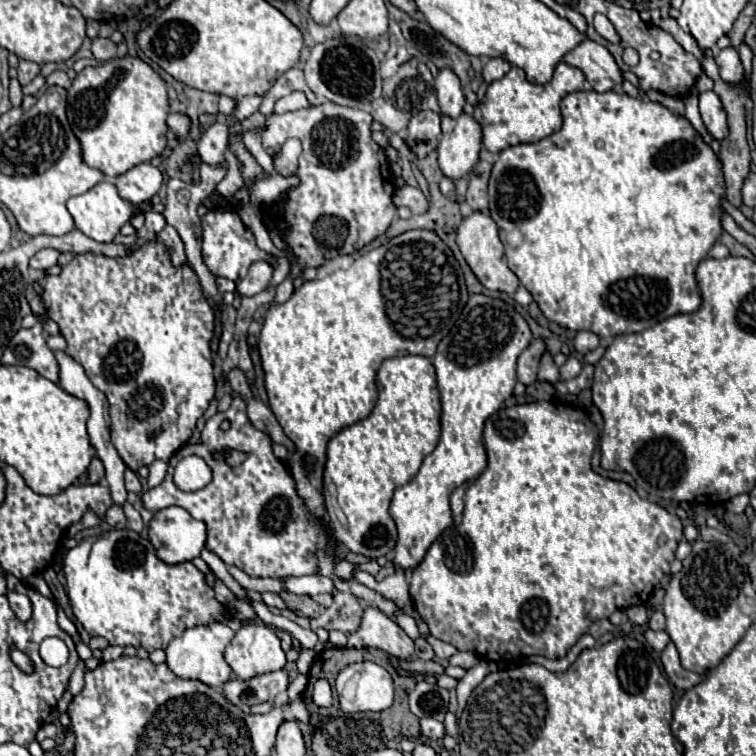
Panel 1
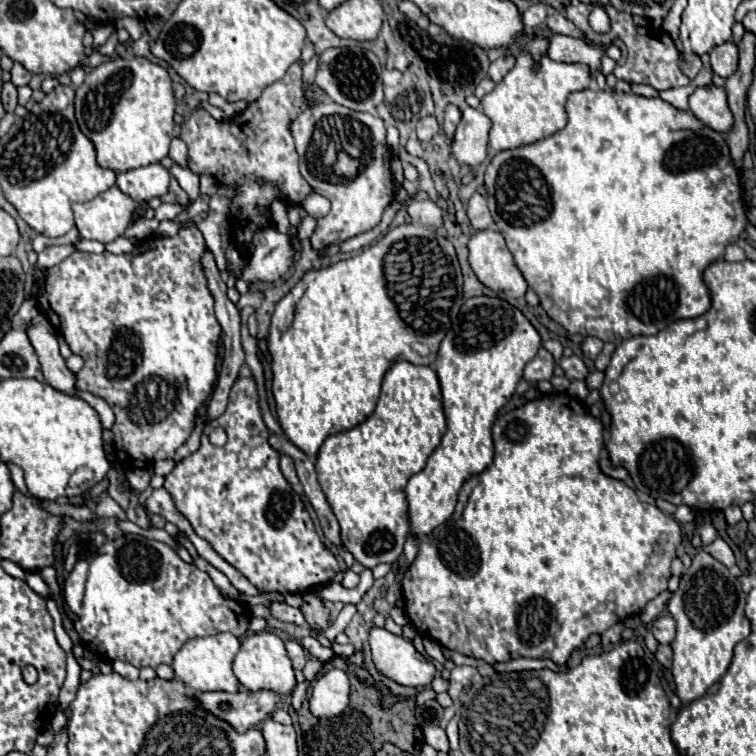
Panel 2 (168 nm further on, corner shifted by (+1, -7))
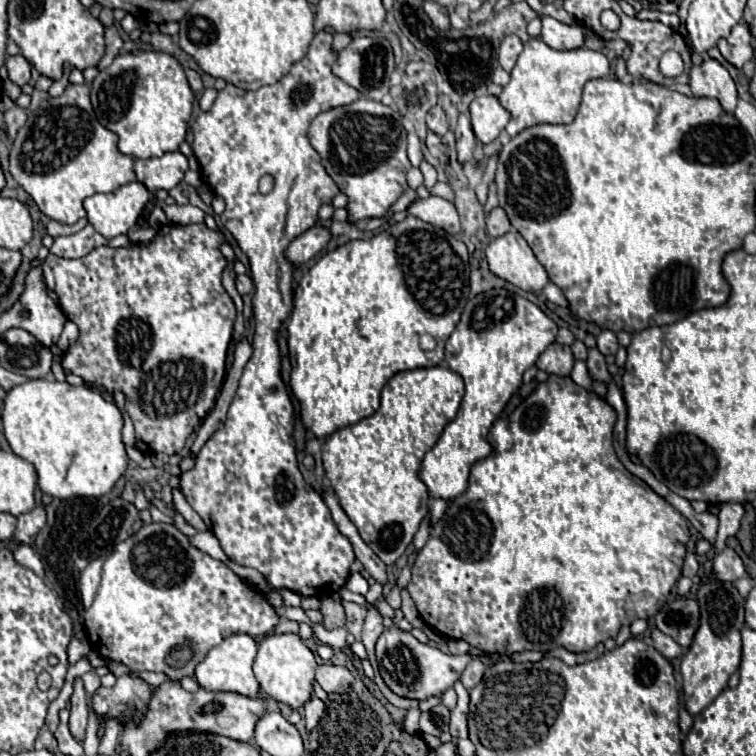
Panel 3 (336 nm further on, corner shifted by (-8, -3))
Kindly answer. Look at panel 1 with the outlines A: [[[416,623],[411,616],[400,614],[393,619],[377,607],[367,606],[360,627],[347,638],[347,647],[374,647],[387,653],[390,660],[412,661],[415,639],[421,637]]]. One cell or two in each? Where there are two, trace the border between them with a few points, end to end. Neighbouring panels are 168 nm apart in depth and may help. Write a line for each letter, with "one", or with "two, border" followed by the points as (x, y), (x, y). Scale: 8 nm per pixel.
A: two, border (394, 619), (403, 630), (414, 640)

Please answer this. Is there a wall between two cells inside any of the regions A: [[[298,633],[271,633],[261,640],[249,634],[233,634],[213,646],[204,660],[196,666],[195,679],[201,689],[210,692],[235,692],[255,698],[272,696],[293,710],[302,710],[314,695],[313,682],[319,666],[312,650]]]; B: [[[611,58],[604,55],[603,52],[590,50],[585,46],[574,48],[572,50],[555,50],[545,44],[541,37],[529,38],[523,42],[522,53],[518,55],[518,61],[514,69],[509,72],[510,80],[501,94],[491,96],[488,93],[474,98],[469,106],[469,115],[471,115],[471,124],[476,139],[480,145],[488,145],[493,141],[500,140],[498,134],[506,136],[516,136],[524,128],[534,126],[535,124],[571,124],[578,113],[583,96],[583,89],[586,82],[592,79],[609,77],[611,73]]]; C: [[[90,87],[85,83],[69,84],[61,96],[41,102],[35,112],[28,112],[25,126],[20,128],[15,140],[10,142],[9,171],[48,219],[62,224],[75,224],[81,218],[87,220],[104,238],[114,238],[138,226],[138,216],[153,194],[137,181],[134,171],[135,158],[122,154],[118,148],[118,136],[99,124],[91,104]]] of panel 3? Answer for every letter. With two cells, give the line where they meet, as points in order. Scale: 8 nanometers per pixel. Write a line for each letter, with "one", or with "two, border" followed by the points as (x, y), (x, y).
A: two, border (258, 640), (257, 652), (252, 662), (252, 672), (262, 695)
B: two, border (497, 97), (510, 114), (504, 127), (504, 133)
C: two, border (136, 181), (118, 185), (111, 191), (96, 192), (89, 195), (82, 203), (87, 216)

